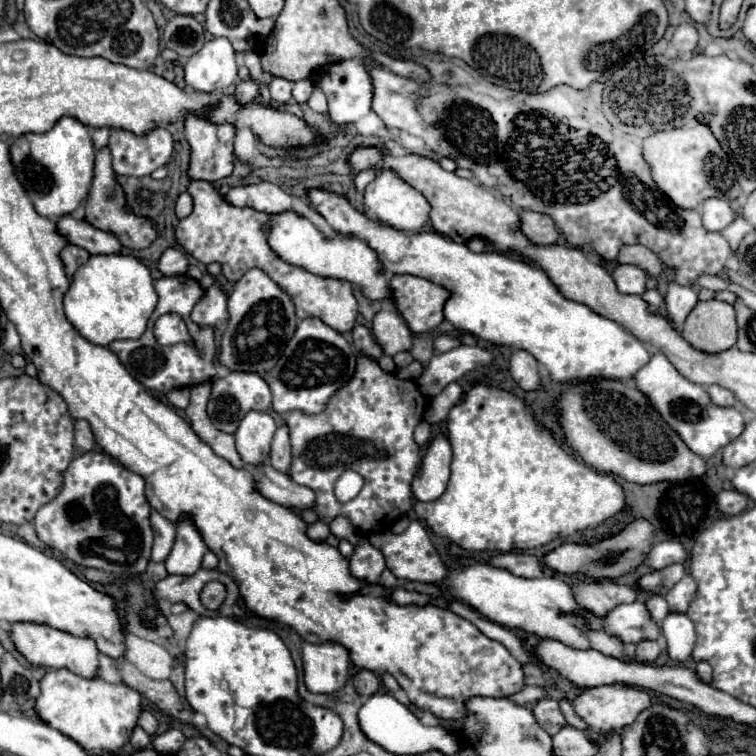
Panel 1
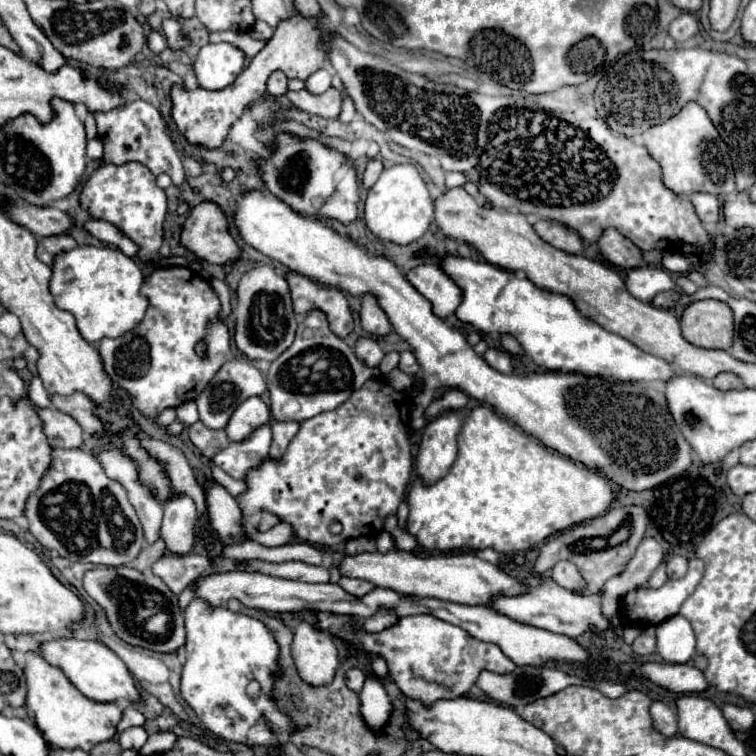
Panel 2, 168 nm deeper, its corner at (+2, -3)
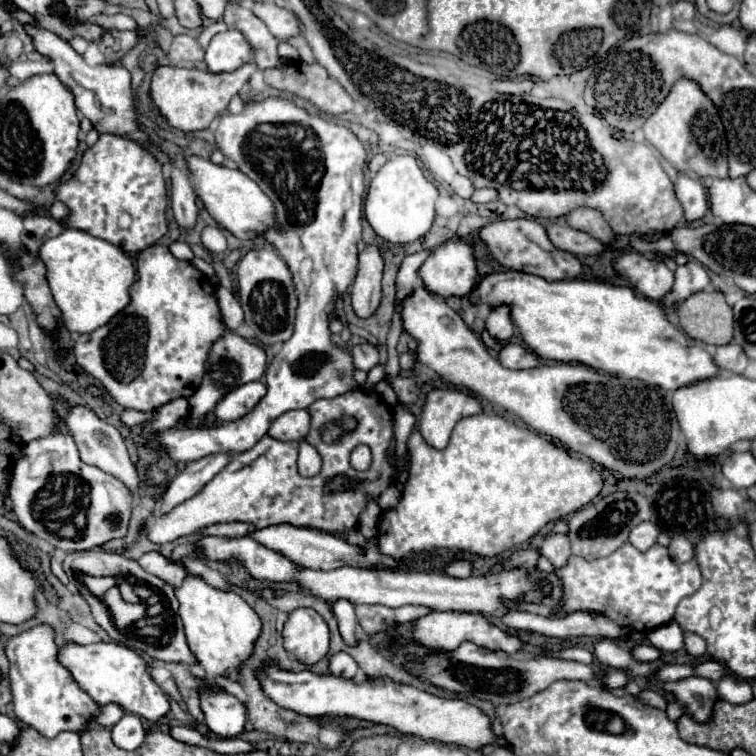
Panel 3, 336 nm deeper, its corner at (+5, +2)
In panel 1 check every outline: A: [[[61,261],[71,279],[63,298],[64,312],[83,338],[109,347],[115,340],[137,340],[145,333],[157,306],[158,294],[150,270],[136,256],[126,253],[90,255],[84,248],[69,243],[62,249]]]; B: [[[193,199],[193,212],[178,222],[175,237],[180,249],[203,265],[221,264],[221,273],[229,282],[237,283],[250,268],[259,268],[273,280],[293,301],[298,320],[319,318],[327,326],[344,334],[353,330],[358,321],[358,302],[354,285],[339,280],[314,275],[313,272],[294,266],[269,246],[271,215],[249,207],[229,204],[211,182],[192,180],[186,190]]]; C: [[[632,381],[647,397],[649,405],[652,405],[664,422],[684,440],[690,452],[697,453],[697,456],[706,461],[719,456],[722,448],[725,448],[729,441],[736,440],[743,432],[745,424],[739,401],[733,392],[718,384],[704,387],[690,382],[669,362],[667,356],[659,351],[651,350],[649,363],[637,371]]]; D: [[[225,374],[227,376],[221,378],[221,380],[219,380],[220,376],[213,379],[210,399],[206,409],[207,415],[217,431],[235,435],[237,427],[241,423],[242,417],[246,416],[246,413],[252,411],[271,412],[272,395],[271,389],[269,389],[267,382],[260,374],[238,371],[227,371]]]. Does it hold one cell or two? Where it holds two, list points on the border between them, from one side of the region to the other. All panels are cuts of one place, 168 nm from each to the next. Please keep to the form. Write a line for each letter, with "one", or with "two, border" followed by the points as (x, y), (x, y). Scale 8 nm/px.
A: two, border (90, 255), (72, 275), (71, 280)
B: one
C: two, border (706, 387), (705, 390), (708, 397), (713, 403), (723, 407), (738, 408)
D: one

